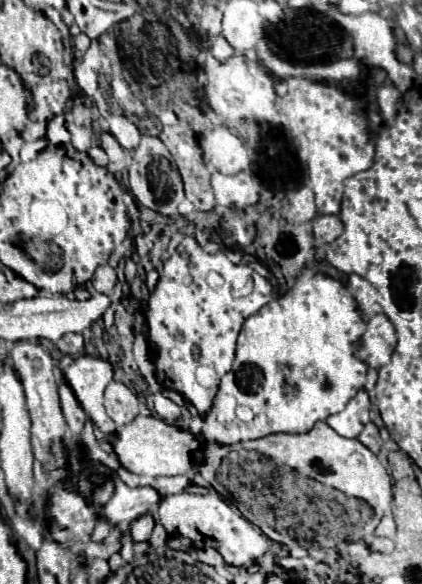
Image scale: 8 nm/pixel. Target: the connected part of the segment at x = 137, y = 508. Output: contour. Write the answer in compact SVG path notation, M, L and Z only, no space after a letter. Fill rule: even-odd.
M113 475L113 483L115 483L115 493L103 509L103 517L113 527L125 529L125 525L129 525L139 515L151 513L153 507L161 501L159 493L149 485L131 489L125 483L121 483L115 475Z

